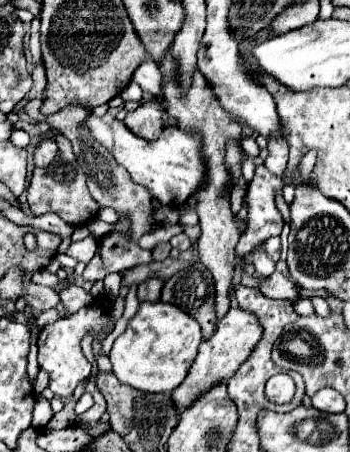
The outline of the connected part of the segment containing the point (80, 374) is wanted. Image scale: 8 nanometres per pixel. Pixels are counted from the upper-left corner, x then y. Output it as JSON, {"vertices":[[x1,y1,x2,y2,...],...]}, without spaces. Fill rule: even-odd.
{"vertices":[[97,307,97,309,79,309,77,313,73,313,67,319,59,319,53,325,47,325,41,329,39,333,39,367,43,371,49,373,49,389,59,395,59,397,71,397,75,387,87,379,91,375,91,363,85,359,85,355,81,353,81,339,87,331,95,333,95,339,99,337,99,333,107,333,113,329,113,325,109,323,109,313,105,307]]}

